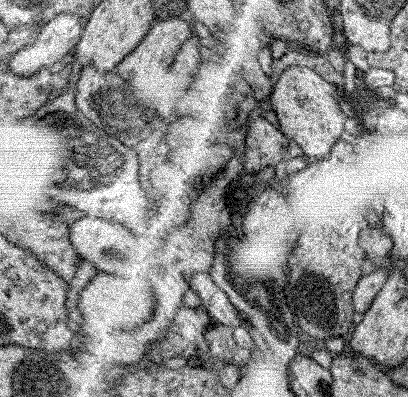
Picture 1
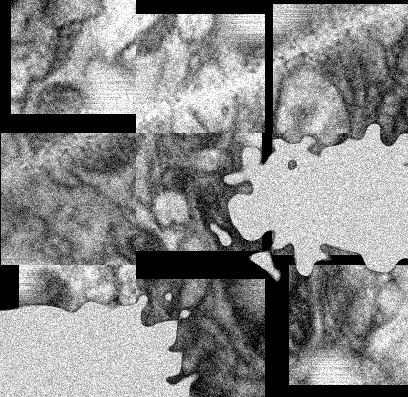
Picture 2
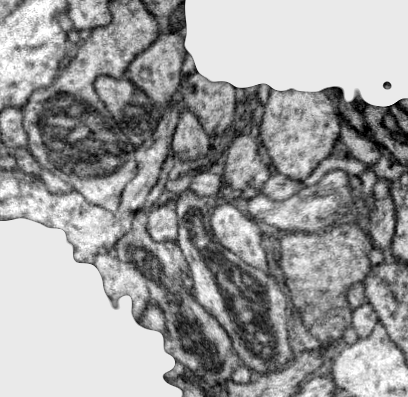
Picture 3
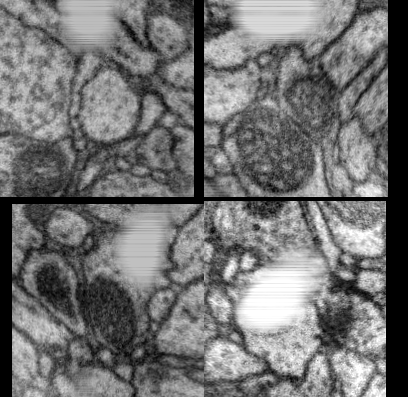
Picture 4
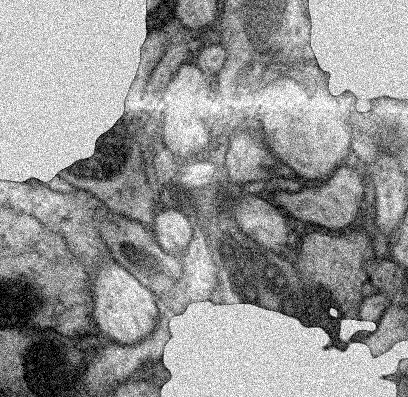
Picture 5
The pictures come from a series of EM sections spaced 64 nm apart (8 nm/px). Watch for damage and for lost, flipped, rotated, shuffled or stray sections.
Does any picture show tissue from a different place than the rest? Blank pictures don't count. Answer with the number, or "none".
none

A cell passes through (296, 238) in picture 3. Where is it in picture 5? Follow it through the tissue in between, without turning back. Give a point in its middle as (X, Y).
(333, 268)

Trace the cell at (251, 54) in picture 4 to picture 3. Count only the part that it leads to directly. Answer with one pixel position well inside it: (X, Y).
(89, 5)

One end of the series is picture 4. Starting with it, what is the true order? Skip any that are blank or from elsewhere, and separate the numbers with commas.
4, 1, 5, 2, 3

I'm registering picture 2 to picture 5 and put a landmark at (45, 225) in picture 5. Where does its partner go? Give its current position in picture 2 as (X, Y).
(49, 224)

